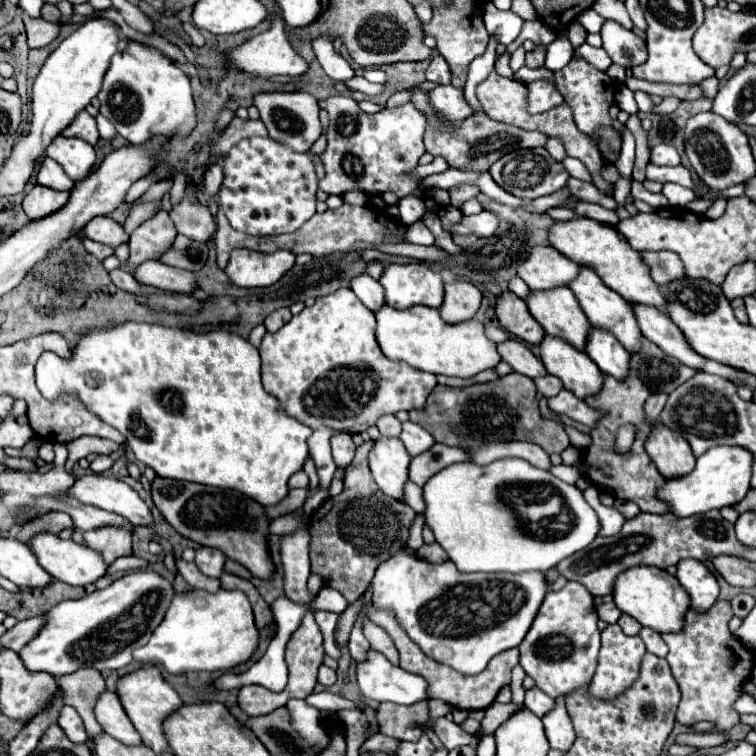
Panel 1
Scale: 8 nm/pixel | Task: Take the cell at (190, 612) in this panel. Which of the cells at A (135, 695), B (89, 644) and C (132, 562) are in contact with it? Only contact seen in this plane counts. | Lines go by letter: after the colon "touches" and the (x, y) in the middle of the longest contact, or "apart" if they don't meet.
A: touches (153, 665)
B: touches (156, 628)
C: apart

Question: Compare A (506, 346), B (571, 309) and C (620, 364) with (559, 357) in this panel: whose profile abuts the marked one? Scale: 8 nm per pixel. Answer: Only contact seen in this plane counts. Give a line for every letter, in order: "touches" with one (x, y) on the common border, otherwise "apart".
A: touches (543, 366)
B: touches (566, 342)
C: touches (594, 362)

